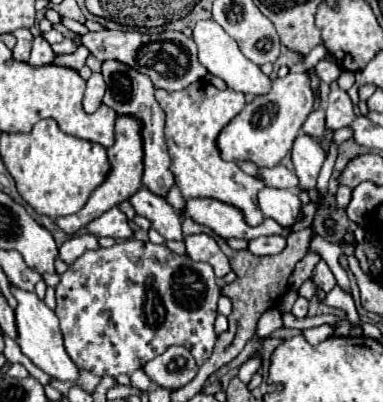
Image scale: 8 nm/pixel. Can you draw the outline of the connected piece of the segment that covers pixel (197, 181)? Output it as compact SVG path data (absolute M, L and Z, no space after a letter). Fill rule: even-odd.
M200 80L180 92L156 90L156 100L166 112L166 144L172 158L172 174L176 186L184 198L214 198L224 204L238 208L250 226L258 226L264 220L262 210L258 208L258 192L264 188L264 182L256 176L248 176L240 170L236 162L220 158L216 140L218 132L242 112L246 100L244 94L234 90L218 90L206 80Z

